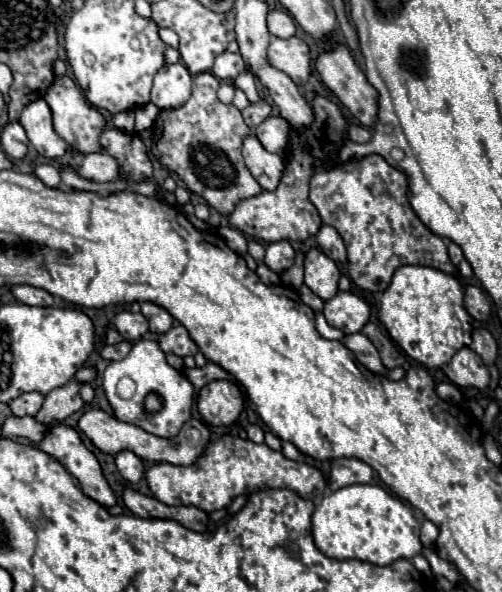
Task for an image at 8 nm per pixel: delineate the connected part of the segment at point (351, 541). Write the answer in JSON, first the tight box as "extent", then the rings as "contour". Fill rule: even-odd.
{"extent":[311,484,423,566],"contour":[[[353,484],[325,496],[311,520],[315,544],[329,558],[357,558],[387,566],[399,558],[411,560],[423,548],[419,540],[421,524],[417,522],[413,508],[375,484]]]}

